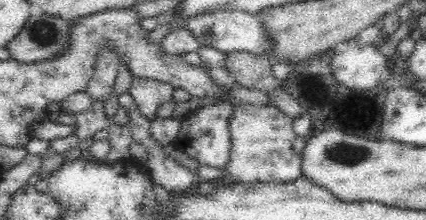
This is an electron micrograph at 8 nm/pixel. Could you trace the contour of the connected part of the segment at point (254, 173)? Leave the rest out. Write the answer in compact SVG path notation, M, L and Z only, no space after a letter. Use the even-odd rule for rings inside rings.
M239 102L232 104L233 114L227 127L231 137L229 164L224 168L229 174L228 182L255 183L286 183L302 177L302 152L306 137L295 134L292 118L277 107L253 106Z

